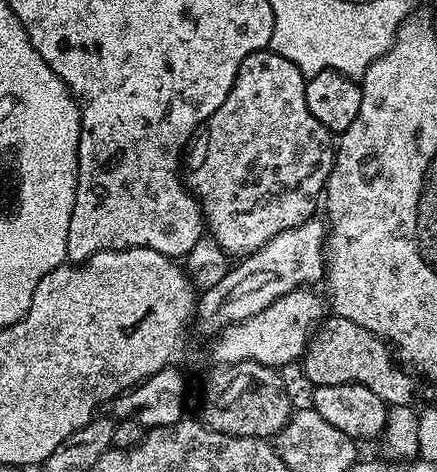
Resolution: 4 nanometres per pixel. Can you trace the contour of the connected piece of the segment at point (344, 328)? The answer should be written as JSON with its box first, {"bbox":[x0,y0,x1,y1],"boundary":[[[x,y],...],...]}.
{"bbox":[302,316,417,407],"boundary":[[[339,316],[325,317],[312,337],[308,339],[302,365],[306,376],[310,376],[310,380],[315,386],[322,384],[362,384],[366,388],[370,388],[370,392],[374,392],[374,396],[387,402],[389,407],[412,406],[415,403],[417,379],[399,361],[394,360],[393,351],[384,339],[379,338],[374,332],[362,328],[362,324],[354,324],[354,320],[346,320]]]}

